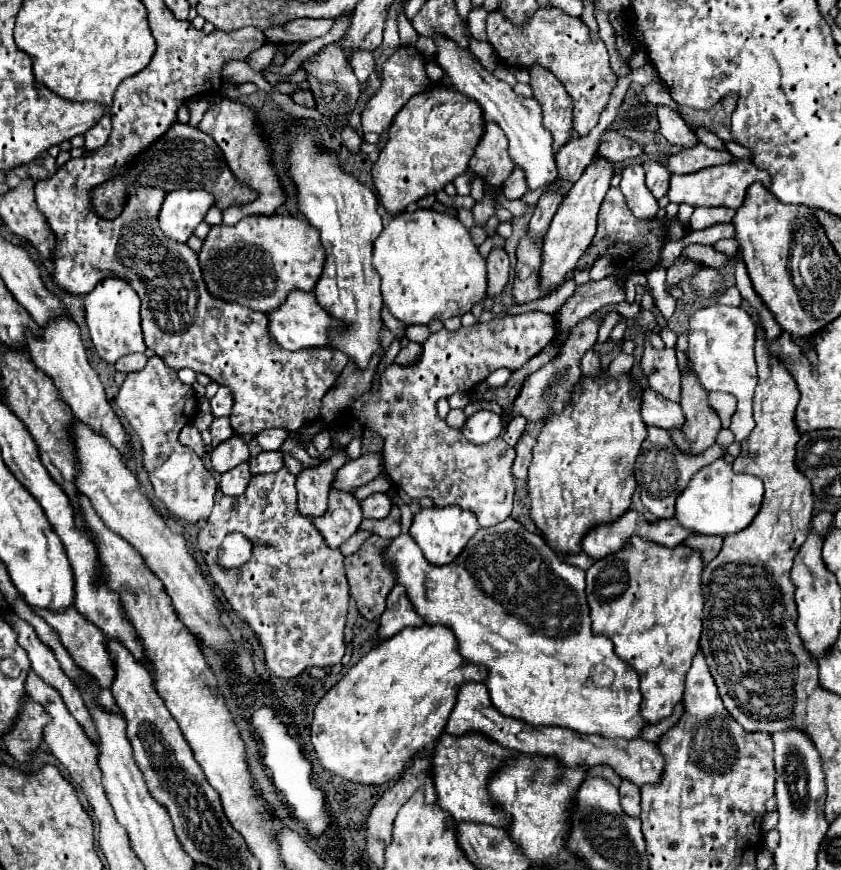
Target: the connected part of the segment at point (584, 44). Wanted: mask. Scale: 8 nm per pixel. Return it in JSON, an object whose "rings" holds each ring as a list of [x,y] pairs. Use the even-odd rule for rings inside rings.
{"rings":[[[540,9],[524,25],[512,25],[502,17],[500,11],[494,11],[486,19],[486,33],[498,57],[506,63],[528,67],[536,61],[560,79],[574,99],[574,131],[578,135],[586,135],[596,127],[600,113],[606,109],[612,89],[618,81],[610,69],[608,51],[598,33],[592,33],[580,19],[570,17],[560,9]]]}

